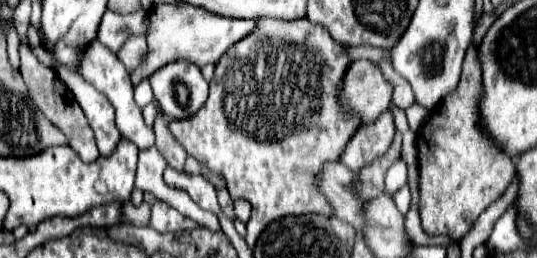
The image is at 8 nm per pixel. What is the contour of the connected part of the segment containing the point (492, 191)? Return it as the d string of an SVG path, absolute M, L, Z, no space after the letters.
M471 44L467 48L465 60L463 60L463 72L457 88L447 94L429 114L427 122L417 134L417 148L419 148L419 214L425 234L445 234L455 240L461 240L473 226L473 222L479 218L479 214L495 202L507 186L515 178L515 166L509 156L505 156L481 130L479 126L479 114L477 114L477 102L481 96L481 74L477 66L477 46Z

